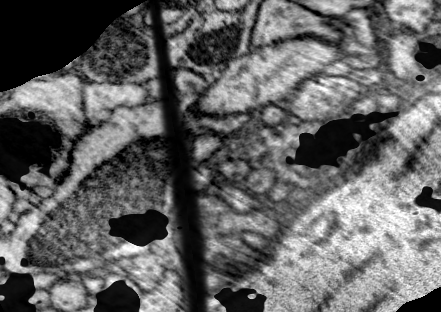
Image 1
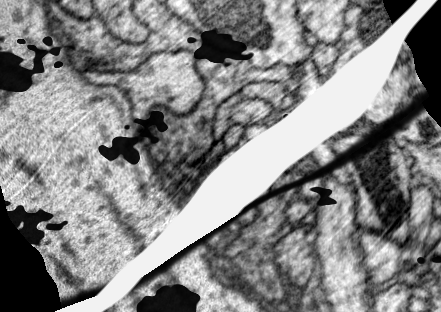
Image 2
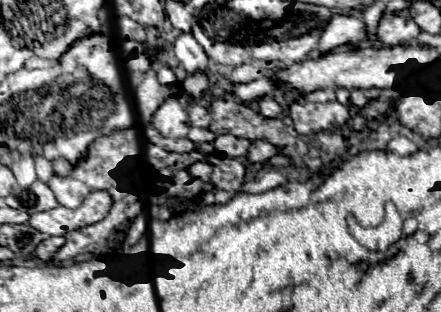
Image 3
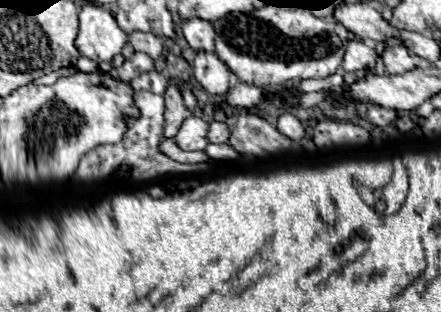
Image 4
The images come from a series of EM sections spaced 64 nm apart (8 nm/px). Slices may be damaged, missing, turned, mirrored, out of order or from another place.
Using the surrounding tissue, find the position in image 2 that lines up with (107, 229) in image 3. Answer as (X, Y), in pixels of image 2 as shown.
(108, 50)

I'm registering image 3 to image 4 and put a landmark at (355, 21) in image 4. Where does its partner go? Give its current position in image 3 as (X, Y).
(343, 0)

